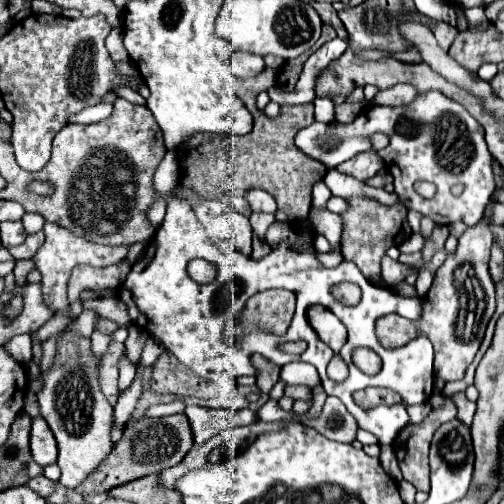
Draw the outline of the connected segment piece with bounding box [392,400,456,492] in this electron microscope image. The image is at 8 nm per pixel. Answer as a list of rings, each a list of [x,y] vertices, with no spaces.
[[[452,400],[442,410],[432,410],[430,416],[420,424],[408,424],[396,436],[392,448],[400,462],[404,480],[408,480],[416,490],[428,492],[428,448],[434,432],[448,420],[456,416],[456,406]]]

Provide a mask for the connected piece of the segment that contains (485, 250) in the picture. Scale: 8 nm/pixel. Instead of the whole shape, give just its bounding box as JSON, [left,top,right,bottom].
[376,196,496,382]

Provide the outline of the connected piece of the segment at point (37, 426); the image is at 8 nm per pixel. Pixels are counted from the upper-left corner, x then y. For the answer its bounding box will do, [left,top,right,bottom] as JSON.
[30,416,58,466]

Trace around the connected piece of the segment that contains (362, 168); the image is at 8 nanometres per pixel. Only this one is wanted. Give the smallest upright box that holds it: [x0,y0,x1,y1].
[336,152,384,180]

